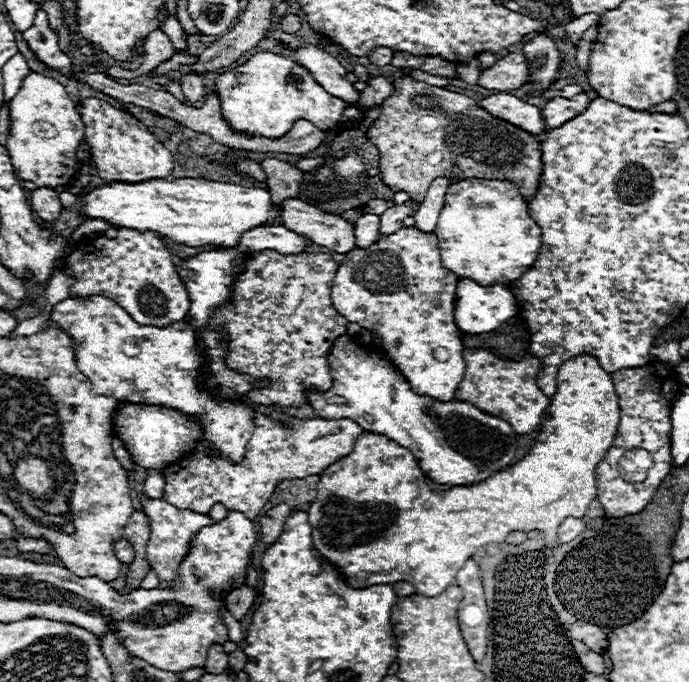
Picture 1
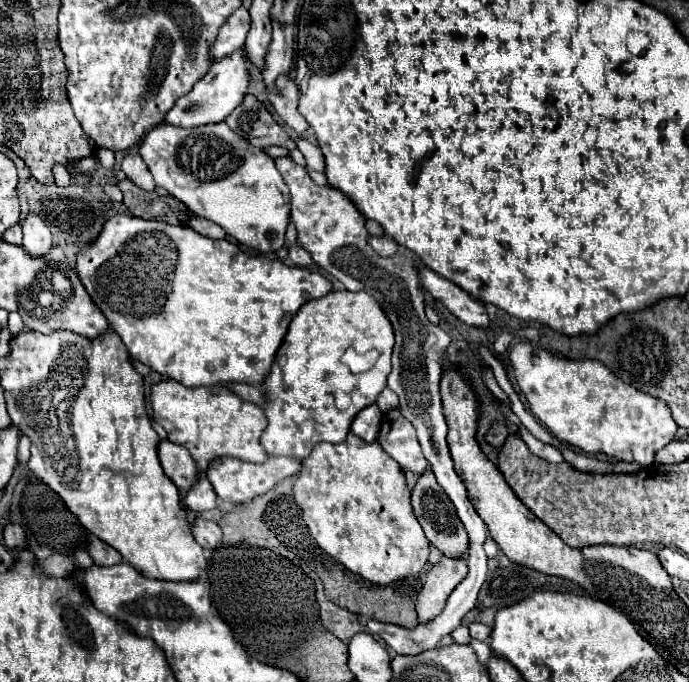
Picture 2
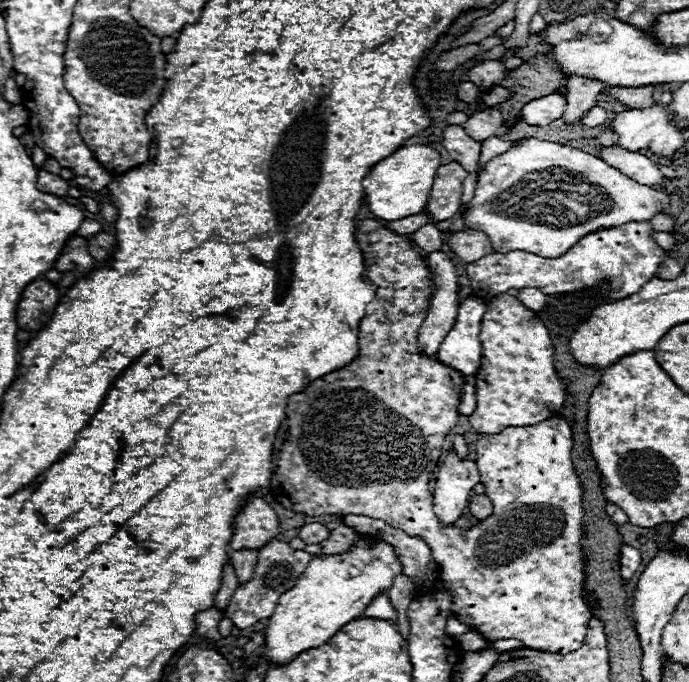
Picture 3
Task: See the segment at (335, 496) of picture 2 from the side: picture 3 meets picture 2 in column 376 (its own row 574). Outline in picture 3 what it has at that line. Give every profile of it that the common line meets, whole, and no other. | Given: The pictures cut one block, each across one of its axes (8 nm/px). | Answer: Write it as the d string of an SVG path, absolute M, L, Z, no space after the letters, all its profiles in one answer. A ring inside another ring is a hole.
M360 220L356 224L356 240L364 250L368 278L376 288L378 300L368 304L368 314L360 322L358 358L346 368L314 380L304 392L288 400L288 436L272 474L274 498L282 508L308 516L358 514L384 520L406 534L422 538L442 568L446 586L454 592L454 612L460 622L476 626L486 640L514 638L532 650L574 652L584 644L592 614L582 598L584 558L580 538L584 508L580 480L572 466L570 426L560 418L550 418L536 426L510 426L498 434L479 434L476 464L480 482L488 488L486 496L493 504L493 514L472 530L444 528L434 514L428 484L444 450L444 438L458 424L464 374L424 356L418 348L418 330L430 306L432 286L424 258L412 248L412 240L376 220Z

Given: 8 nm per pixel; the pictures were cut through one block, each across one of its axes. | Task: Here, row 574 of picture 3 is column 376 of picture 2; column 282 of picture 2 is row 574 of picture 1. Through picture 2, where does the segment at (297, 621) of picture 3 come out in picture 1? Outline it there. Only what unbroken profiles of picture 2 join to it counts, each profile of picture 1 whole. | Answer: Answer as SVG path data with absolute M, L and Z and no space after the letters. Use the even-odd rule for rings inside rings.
M580 354L564 362L558 368L556 384L558 390L552 396L544 416L546 422L542 422L542 430L530 454L512 468L506 468L480 484L434 492L428 488L426 476L410 450L380 434L360 436L352 454L334 462L320 474L318 496L308 508L314 548L344 574L352 588L410 582L416 588L416 594L432 598L454 584L456 572L478 552L478 548L504 542L508 532L542 530L556 534L564 518L584 518L590 502L596 498L596 464L604 460L618 432L618 396L612 376L604 372L598 358L592 354Z

